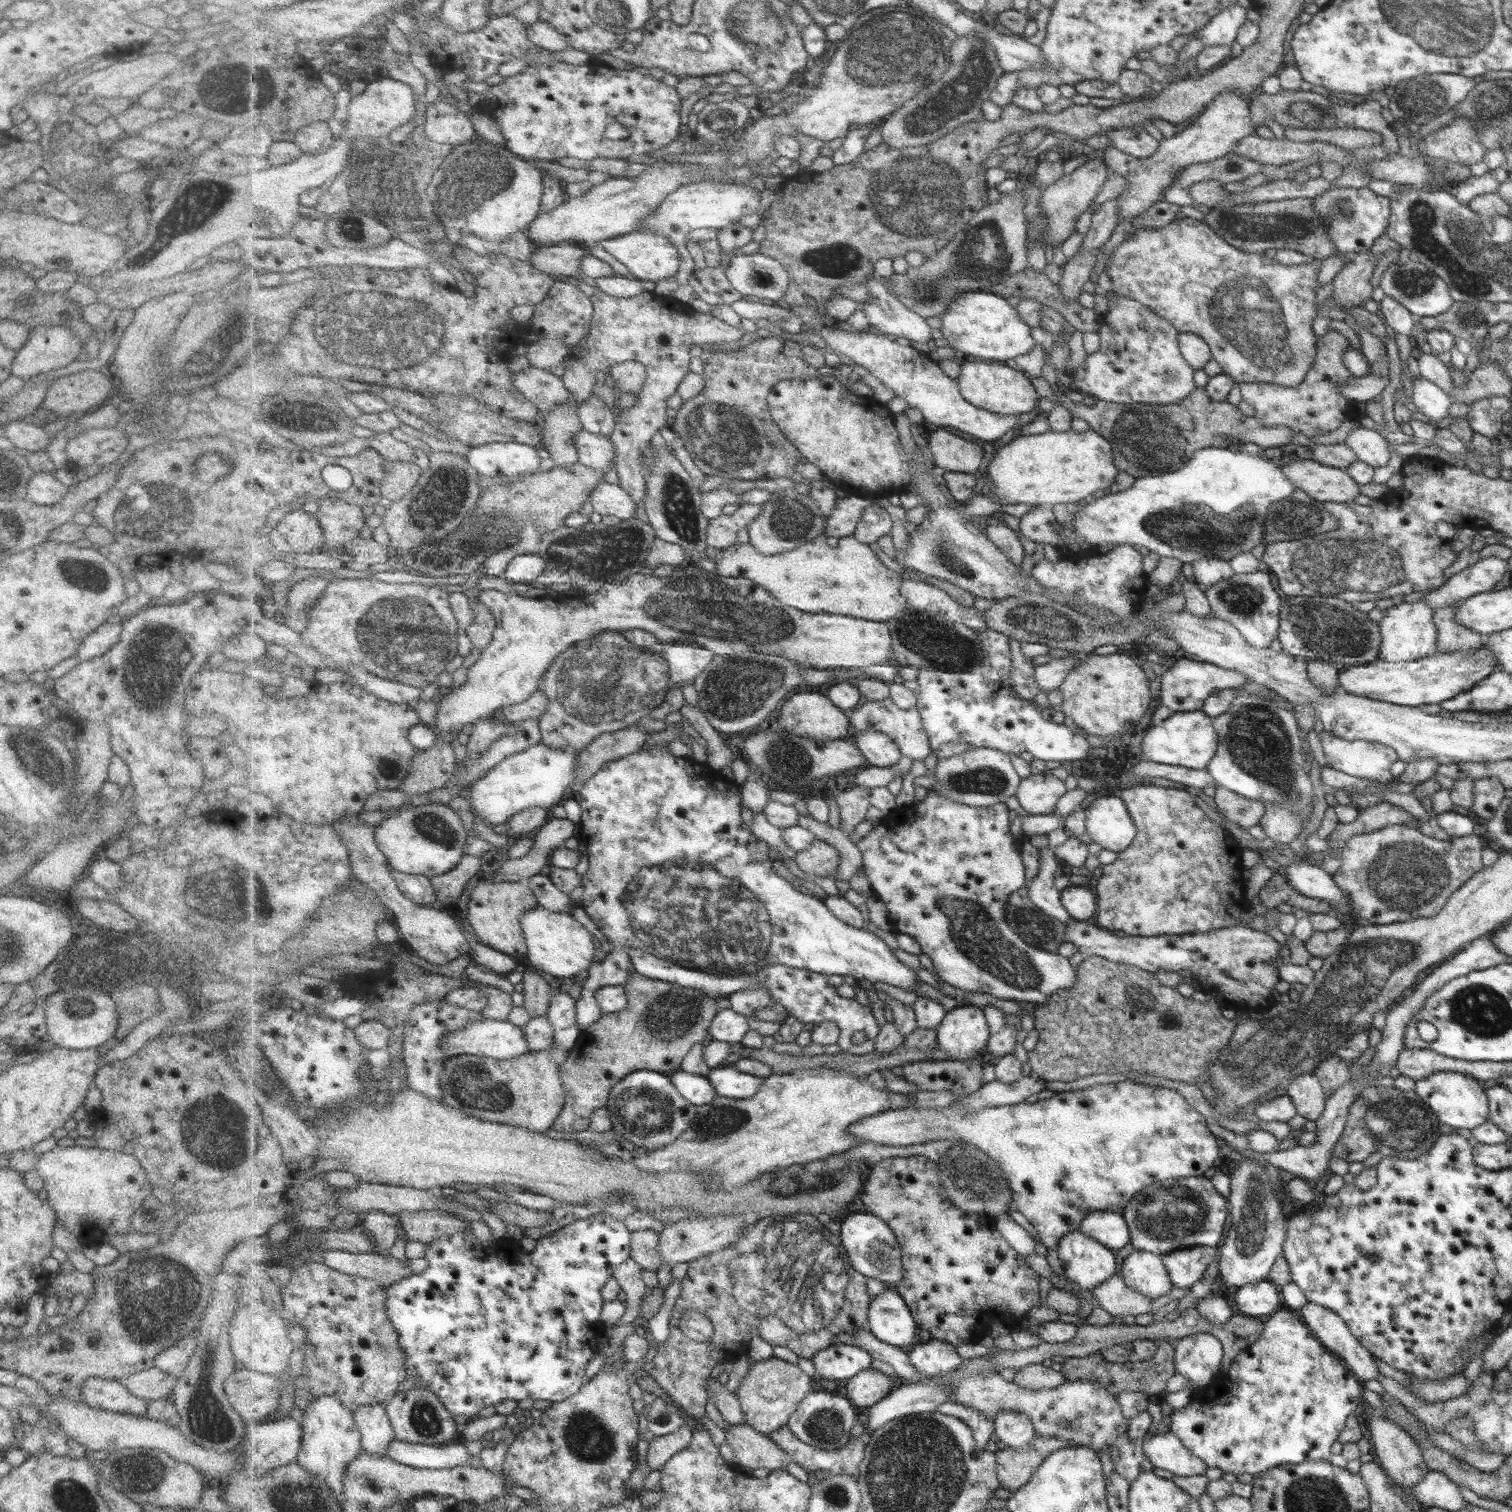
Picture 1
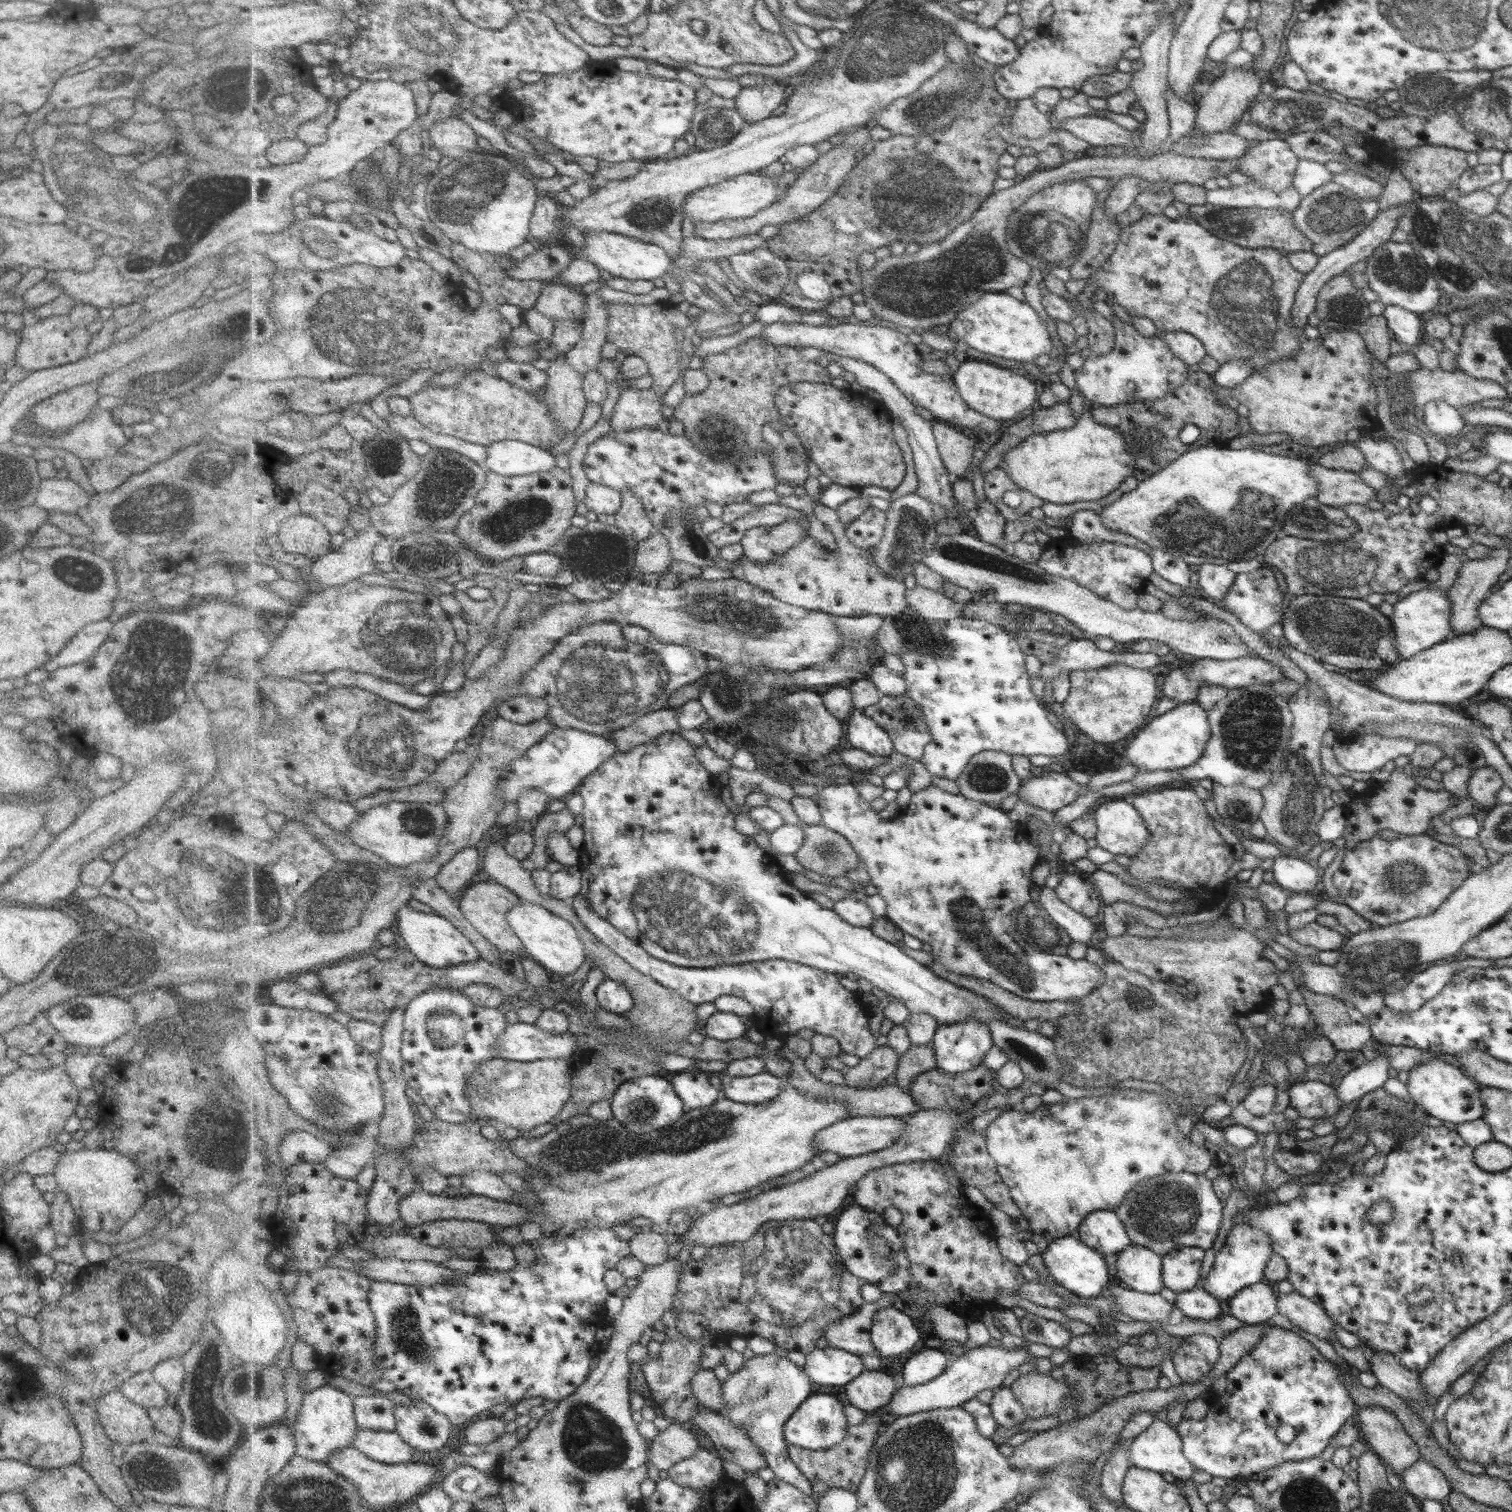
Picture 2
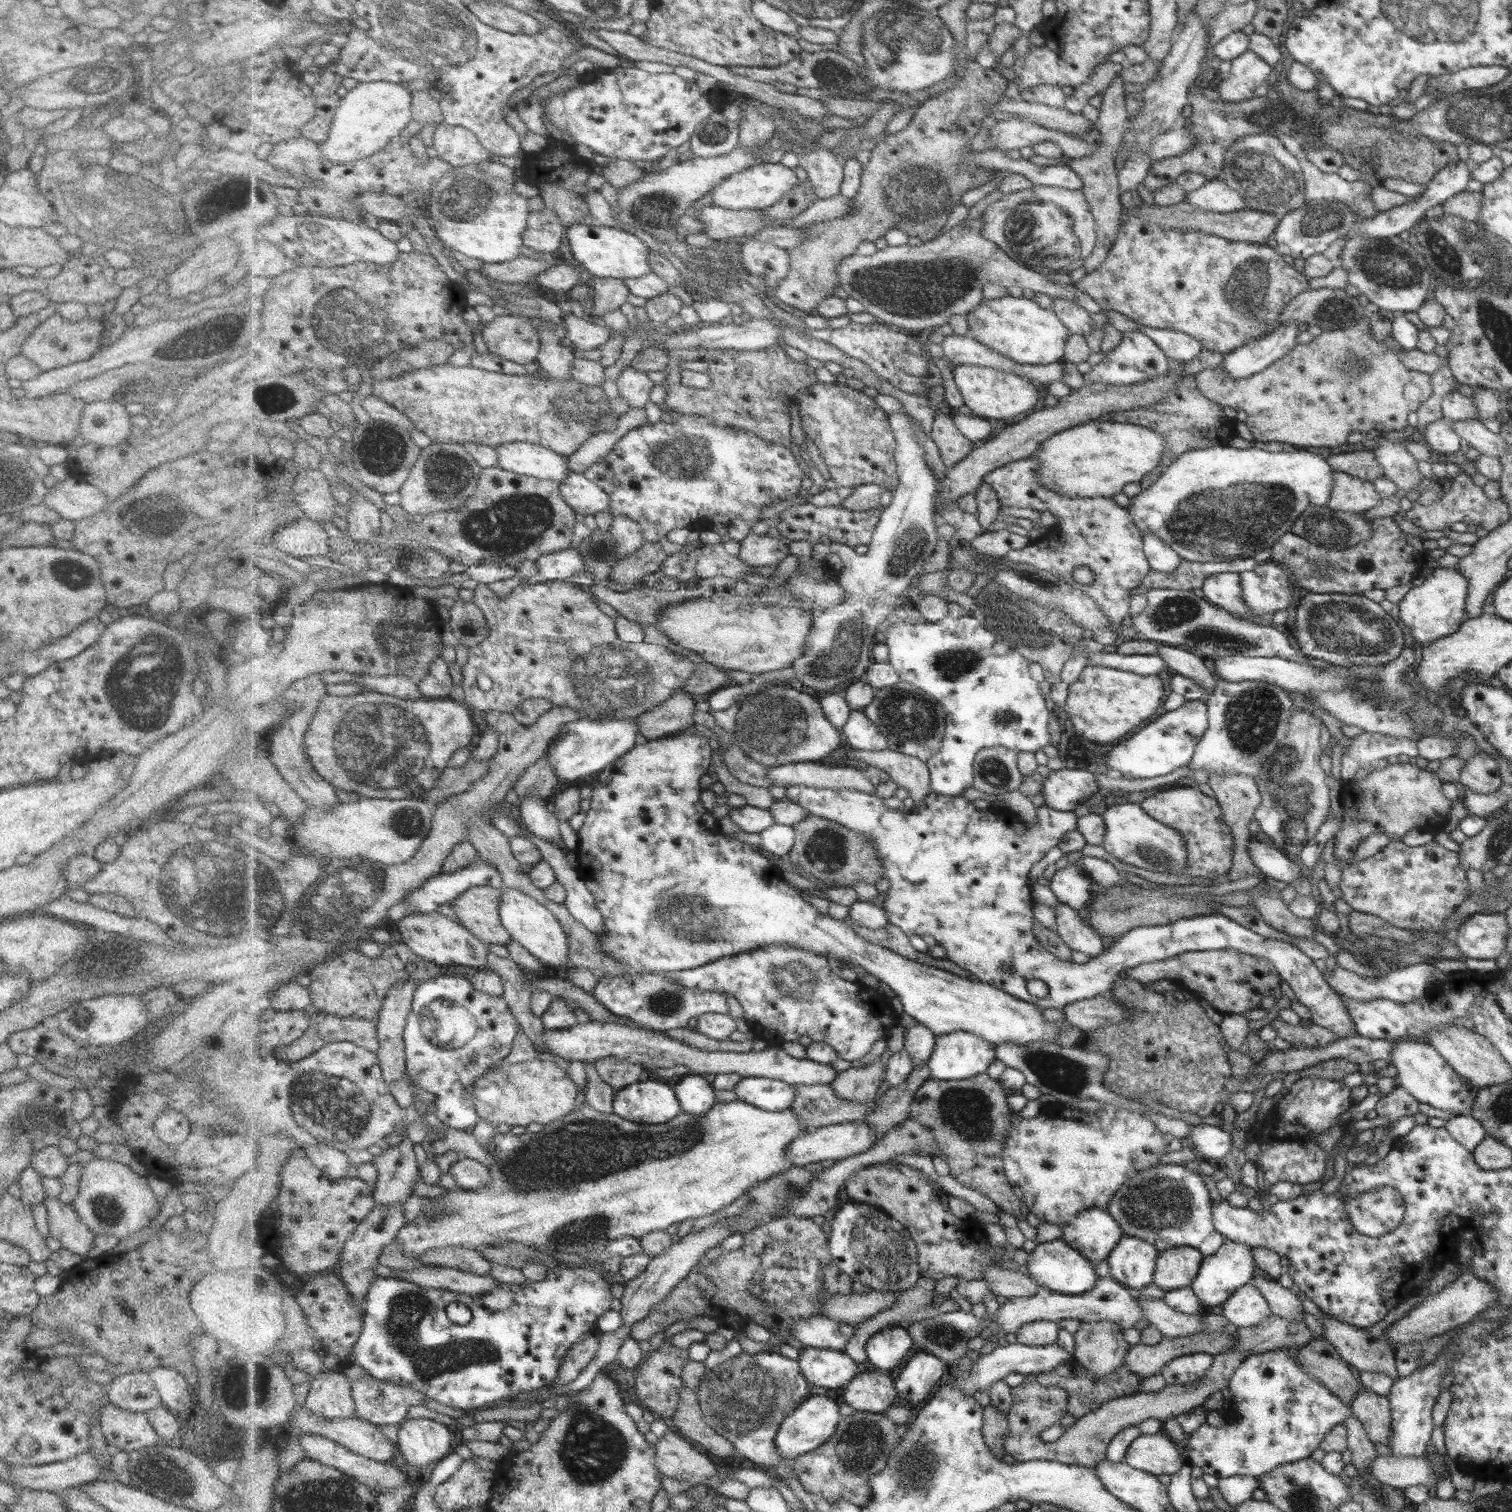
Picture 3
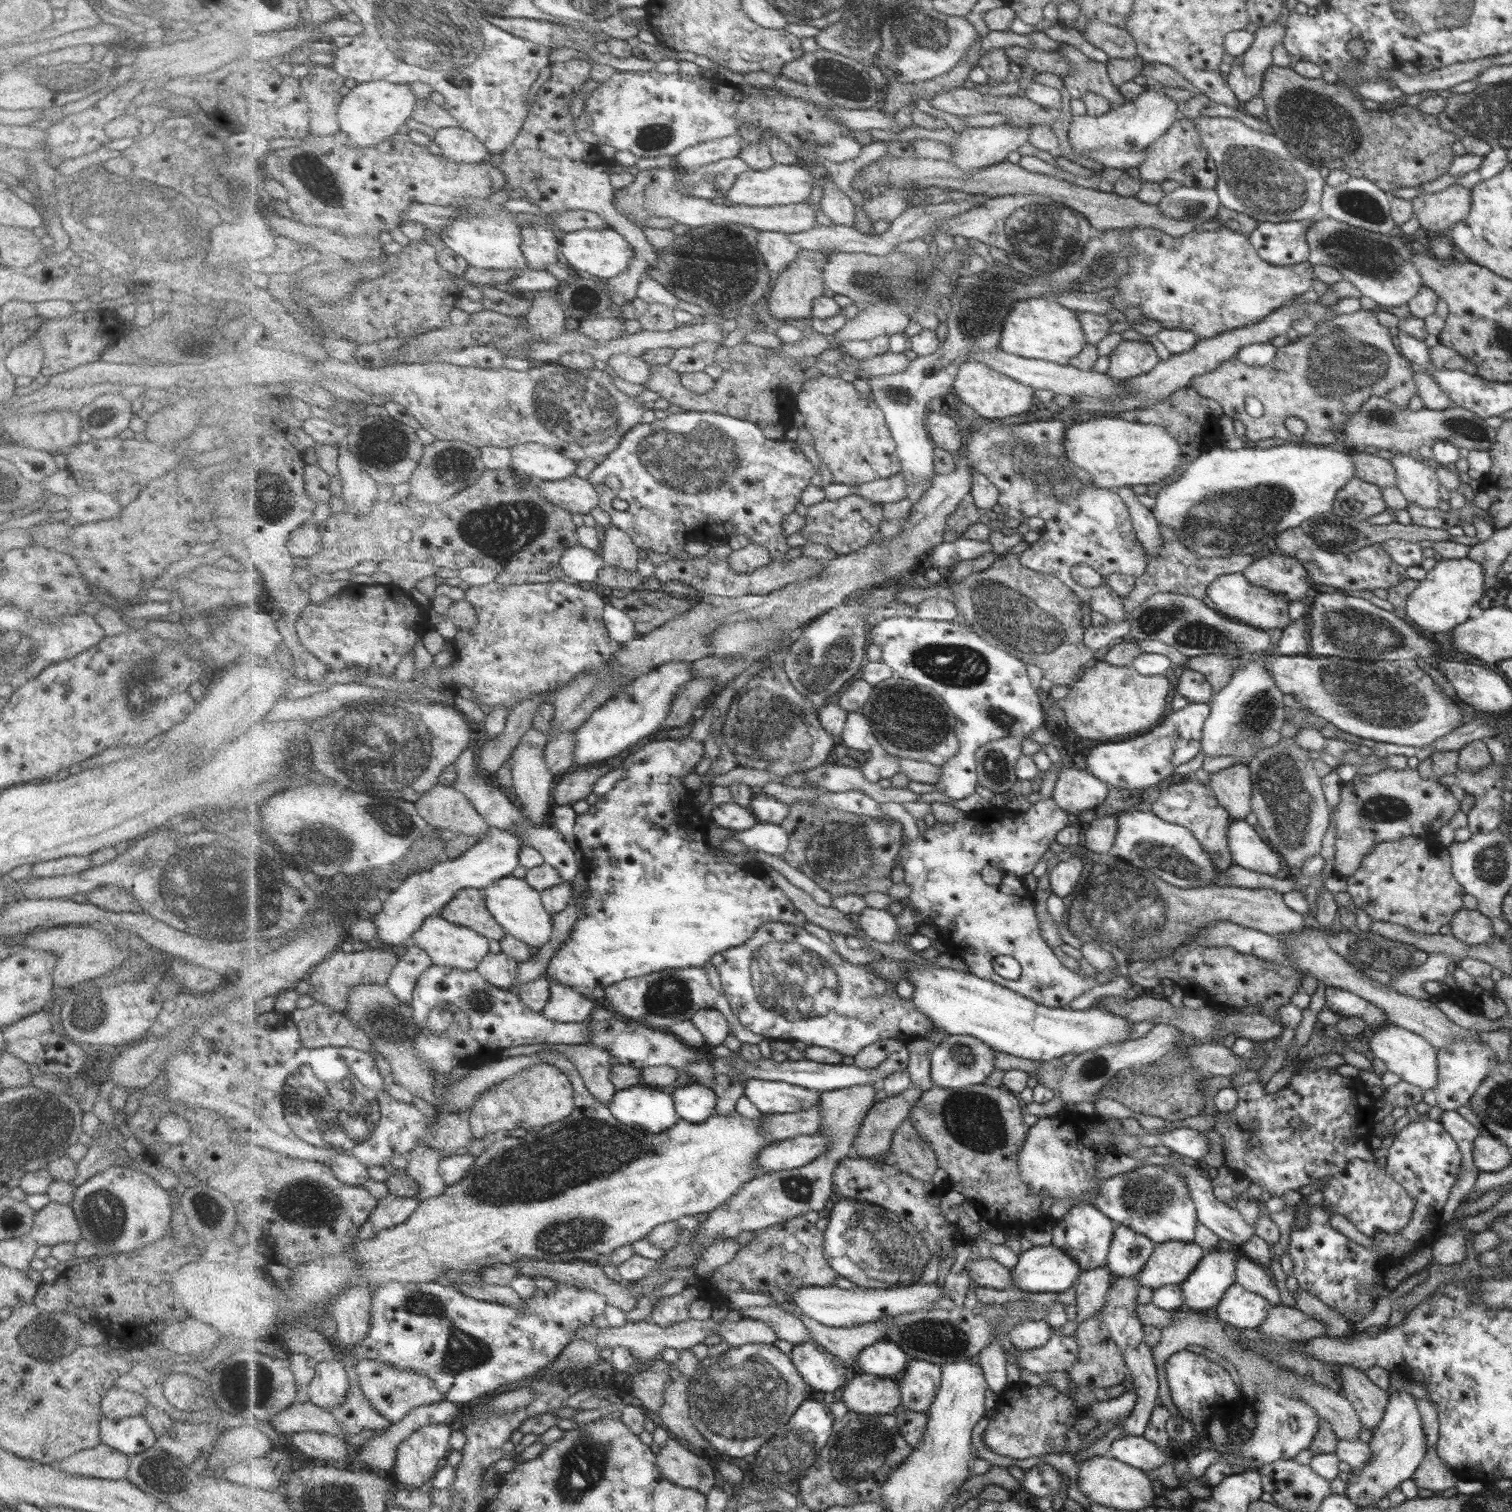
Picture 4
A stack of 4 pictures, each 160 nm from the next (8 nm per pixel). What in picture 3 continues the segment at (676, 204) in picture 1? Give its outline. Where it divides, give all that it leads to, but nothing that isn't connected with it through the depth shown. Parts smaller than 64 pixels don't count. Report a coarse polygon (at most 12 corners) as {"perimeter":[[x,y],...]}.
{"perimeter":[[760,163],[714,190],[713,204],[765,210],[799,184],[782,163]]}

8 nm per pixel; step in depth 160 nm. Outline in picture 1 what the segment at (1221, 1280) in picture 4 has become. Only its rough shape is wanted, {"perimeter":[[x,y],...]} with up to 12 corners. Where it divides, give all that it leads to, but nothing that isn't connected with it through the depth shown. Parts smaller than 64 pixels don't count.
{"perimeter":[[1264,1166],[1230,1178],[1223,1291],[1267,1281],[1288,1234]]}

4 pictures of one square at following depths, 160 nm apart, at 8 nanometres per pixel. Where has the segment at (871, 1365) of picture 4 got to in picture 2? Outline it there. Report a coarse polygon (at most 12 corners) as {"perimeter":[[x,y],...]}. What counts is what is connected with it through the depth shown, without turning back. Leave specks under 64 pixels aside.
{"perimeter":[[893,1306],[875,1316],[873,1340],[887,1358],[912,1352],[922,1330]]}

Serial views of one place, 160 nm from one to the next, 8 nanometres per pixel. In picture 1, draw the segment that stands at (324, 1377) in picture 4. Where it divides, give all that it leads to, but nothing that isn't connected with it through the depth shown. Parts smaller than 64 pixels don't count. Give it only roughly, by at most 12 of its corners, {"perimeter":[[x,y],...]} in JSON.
{"perimeter":[[341,1398],[314,1399],[302,1416],[297,1462],[343,1499],[365,1449]]}

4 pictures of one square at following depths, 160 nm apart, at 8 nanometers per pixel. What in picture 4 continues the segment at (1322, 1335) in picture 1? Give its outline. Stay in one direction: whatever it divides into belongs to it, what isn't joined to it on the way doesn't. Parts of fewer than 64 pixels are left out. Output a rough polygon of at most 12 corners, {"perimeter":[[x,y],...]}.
{"perimeter":[[1239,1253],[1237,1282],[1248,1291],[1281,1304],[1267,1267]]}

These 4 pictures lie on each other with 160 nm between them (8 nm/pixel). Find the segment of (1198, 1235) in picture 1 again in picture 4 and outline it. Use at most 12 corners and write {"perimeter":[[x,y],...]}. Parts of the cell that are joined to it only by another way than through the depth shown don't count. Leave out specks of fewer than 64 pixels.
{"perimeter":[[1142,1165],[1106,1179],[1094,1207],[1156,1245],[1192,1242],[1186,1178]]}

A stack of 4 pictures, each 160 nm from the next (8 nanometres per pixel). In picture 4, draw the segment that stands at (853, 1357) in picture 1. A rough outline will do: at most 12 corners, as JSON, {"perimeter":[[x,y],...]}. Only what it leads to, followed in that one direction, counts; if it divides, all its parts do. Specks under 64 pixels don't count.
{"perimeter":[[817,1341],[792,1356],[808,1384],[842,1390],[853,1371]]}

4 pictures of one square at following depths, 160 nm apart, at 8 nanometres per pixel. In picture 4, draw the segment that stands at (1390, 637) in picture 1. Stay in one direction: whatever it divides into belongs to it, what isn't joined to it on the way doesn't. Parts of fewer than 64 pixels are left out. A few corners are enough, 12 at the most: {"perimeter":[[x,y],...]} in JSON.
{"perimeter":[[1442,559],[1409,594],[1406,614],[1453,630],[1486,594],[1484,567]]}

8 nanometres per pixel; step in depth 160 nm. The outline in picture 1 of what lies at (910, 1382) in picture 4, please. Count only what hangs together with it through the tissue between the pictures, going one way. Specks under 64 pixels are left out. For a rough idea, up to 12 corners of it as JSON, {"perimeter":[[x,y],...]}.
{"perimeter":[[936,1338],[910,1357],[923,1378],[947,1375],[966,1362]]}

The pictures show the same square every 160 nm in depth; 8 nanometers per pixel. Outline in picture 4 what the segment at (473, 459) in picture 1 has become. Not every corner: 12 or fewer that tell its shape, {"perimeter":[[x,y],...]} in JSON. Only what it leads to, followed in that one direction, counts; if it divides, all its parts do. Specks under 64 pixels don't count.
{"perimeter":[[540,443],[513,449],[513,469],[564,480],[578,461]]}

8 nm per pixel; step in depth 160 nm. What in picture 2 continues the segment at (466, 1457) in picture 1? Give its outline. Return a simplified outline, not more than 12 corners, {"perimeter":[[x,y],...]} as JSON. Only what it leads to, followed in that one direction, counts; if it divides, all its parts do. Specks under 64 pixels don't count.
{"perimeter":[[359,1426],[354,1447],[386,1464],[416,1462],[401,1434]]}

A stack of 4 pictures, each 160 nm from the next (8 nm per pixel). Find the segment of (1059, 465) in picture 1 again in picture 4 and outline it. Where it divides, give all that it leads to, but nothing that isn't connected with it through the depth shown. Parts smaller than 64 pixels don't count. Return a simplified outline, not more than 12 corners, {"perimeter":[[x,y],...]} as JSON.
{"perimeter":[[1074,423],[1067,457],[1098,486],[1156,484],[1180,464],[1154,423]]}

